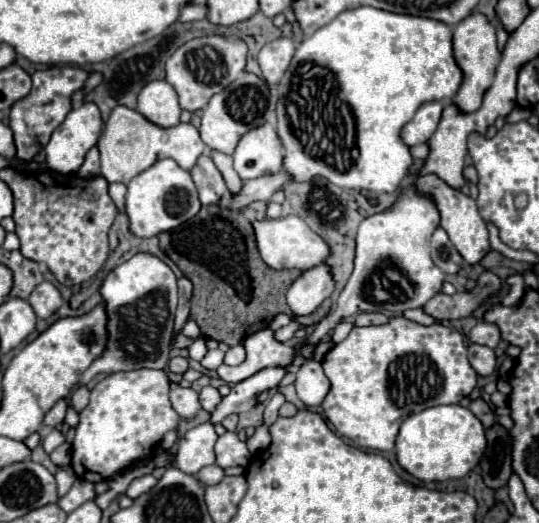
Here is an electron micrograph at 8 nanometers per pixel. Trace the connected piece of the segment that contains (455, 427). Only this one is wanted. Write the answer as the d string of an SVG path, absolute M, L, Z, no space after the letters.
M459 404L433 406L411 414L399 428L395 442L397 462L403 470L423 482L441 482L463 478L471 472L485 452L485 428L469 408Z

